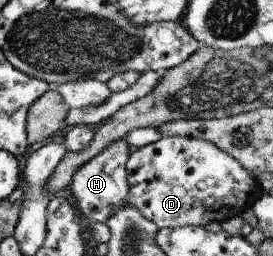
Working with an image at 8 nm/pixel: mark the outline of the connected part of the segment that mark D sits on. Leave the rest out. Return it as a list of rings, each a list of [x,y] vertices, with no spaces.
[[[164,136],[154,143],[138,148],[127,161],[128,200],[153,221],[160,230],[178,226],[204,226],[212,221],[222,223],[232,216],[240,216],[249,206],[251,189],[256,185],[252,173],[229,153],[208,140]]]

